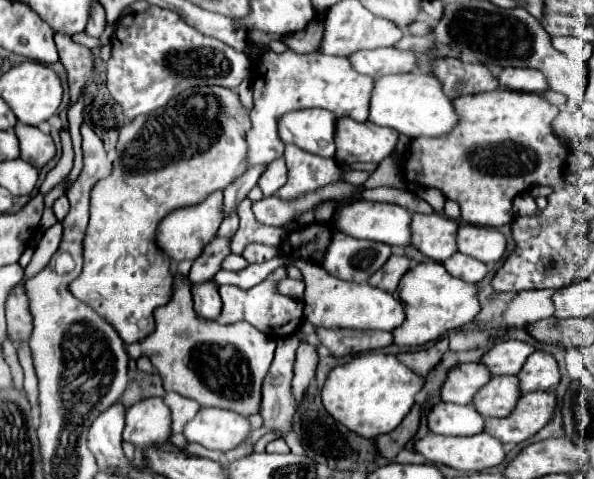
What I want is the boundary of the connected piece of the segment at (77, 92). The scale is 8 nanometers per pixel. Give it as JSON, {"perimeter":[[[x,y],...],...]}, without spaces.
{"perimeter":[[[56,33],[56,45],[60,61],[68,73],[70,105],[74,105],[80,99],[84,87],[94,79],[94,53],[64,33]]]}

